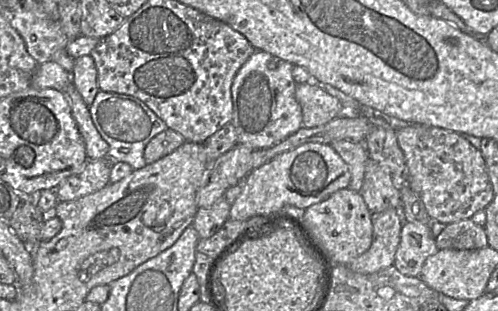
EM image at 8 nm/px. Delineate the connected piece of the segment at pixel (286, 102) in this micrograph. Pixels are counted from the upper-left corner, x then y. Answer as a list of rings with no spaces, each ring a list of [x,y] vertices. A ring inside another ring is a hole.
[[[255,51],[239,69],[231,86],[233,100],[232,125],[237,133],[237,143],[252,149],[267,149],[302,128],[302,110],[295,98],[296,83],[292,77],[293,64],[264,51]]]

